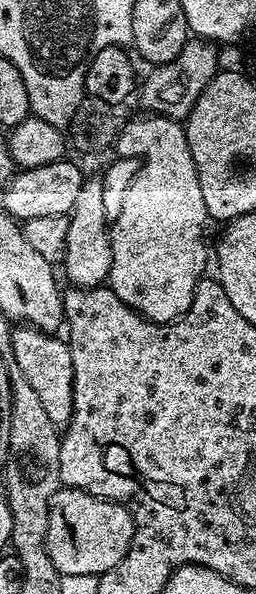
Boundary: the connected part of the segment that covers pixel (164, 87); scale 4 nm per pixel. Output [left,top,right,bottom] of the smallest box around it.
[139,37,219,120]

